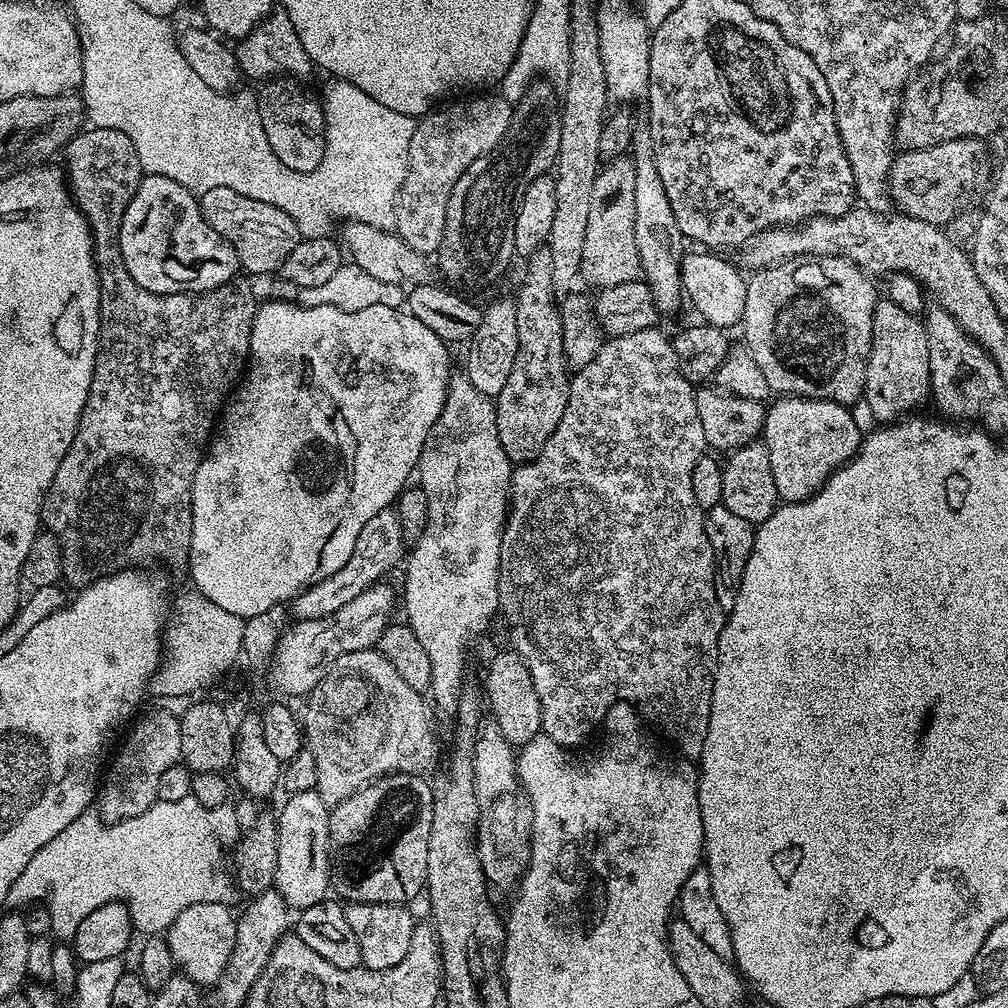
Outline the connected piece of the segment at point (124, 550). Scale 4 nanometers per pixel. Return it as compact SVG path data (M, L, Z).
M87 127L83 129L78 135L74 137L66 146L62 153L63 159L66 158L66 166L64 165L64 172L66 180L69 185L69 189L73 195L73 200L80 208L80 212L86 218L88 222L88 228L91 230L92 236L92 247L93 256L96 260L96 273L100 279L100 342L96 349L96 365L92 371L92 381L90 382L90 390L88 391L88 397L86 398L86 406L82 410L80 415L80 424L76 428L76 433L72 439L72 444L68 448L68 453L62 458L62 462L58 466L58 474L54 474L52 484L48 488L48 493L44 495L44 505L40 507L40 519L43 527L47 531L51 532L53 536L58 538L58 542L62 546L62 570L64 575L62 577L65 585L73 584L73 589L79 590L85 588L88 584L92 584L96 580L100 580L104 576L109 576L111 572L123 572L125 568L136 568L137 566L148 566L144 564L152 564L155 560L165 560L172 568L183 569L188 563L188 551L190 551L190 530L192 529L192 483L194 482L194 474L198 470L200 465L200 457L204 455L206 451L206 445L214 431L214 425L218 420L218 413L221 411L222 405L227 401L229 393L232 392L234 385L241 379L242 373L245 371L246 365L250 359L248 354L248 347L250 346L250 334L252 333L252 323L256 317L256 309L258 307L258 300L252 297L252 288L247 284L247 279L240 280L241 278L233 278L228 283L218 286L214 290L209 292L179 292L178 294L154 294L150 290L146 290L142 286L138 286L138 282L134 282L134 278L130 278L130 274L126 270L126 266L122 262L121 252L121 220L124 217L126 206L129 205L130 199L138 190L138 186L141 184L144 171L141 163L138 159L137 151L134 149L134 142L131 141L126 134L123 134L122 130L115 130L113 127Z

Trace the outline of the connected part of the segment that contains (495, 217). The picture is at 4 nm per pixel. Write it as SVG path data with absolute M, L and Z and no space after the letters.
M544 78L533 82L524 97L515 101L512 121L498 146L475 160L462 178L454 182L450 202L446 205L446 228L434 253L436 264L449 285L476 288L498 279L514 260L514 209L522 184L520 176L545 175L555 165L560 145L558 96L552 93L551 87L553 85Z

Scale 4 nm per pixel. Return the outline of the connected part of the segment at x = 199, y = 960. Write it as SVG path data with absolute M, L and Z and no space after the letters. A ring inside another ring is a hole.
M198 902L186 906L168 927L166 951L173 965L181 964L183 975L201 986L214 986L230 962L236 941L236 916L228 904Z

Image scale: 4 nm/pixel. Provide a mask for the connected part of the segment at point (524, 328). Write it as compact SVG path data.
M547 250L531 252L523 264L524 281L514 295L517 353L502 392L494 398L498 438L513 465L534 459L562 420L570 379L570 369L562 350L562 322L558 296L552 287L550 254Z

